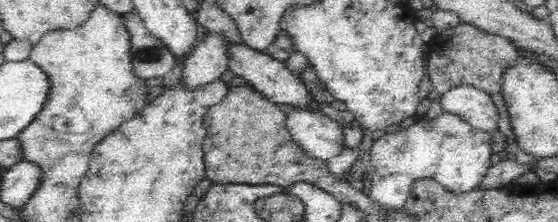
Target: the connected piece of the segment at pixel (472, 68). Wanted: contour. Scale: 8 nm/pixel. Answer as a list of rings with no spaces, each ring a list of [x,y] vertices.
[[[462,22],[453,29],[438,32],[436,36],[427,43],[426,54],[430,57],[427,62],[427,75],[433,86],[429,99],[436,100],[444,93],[460,86],[472,86],[488,93],[497,107],[499,121],[497,130],[503,133],[507,139],[507,145],[517,145],[517,138],[513,134],[510,116],[504,95],[501,90],[501,73],[511,67],[522,52],[514,46],[514,43],[505,37],[490,34],[479,30],[473,25]]]

